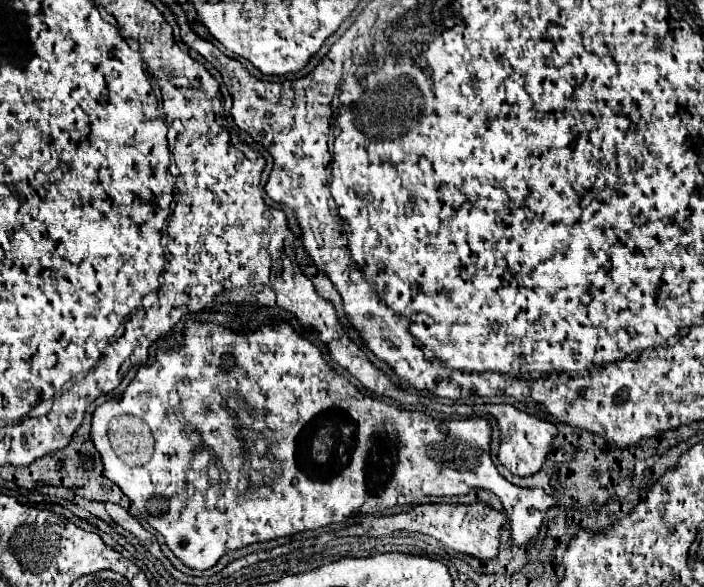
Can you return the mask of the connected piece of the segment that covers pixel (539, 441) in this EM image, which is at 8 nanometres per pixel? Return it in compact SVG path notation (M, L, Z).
M506 404L506 432L500 434L502 444L500 444L498 458L512 474L516 474L516 476L532 476L542 468L542 464L544 464L544 460L546 460L546 456L548 456L548 452L552 448L552 440L556 436L558 436L558 430L556 430L556 426L552 422L534 418L534 416L530 416L526 412L520 412L514 406Z

